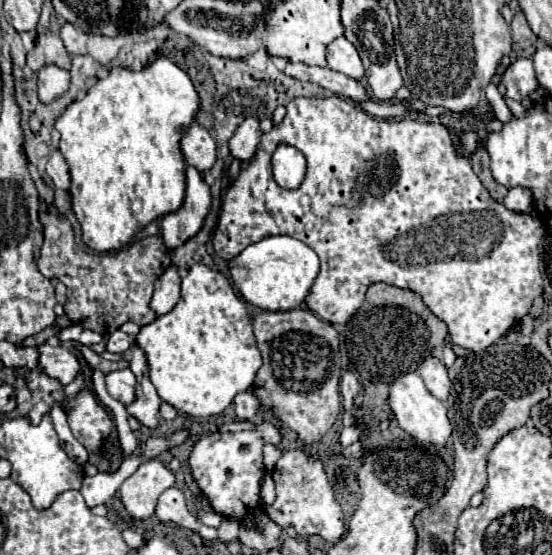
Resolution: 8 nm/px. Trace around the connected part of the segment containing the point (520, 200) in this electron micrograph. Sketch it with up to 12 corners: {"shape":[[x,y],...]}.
{"shape":[[515,186],[505,196],[505,206],[513,212],[529,214],[533,194]]}

